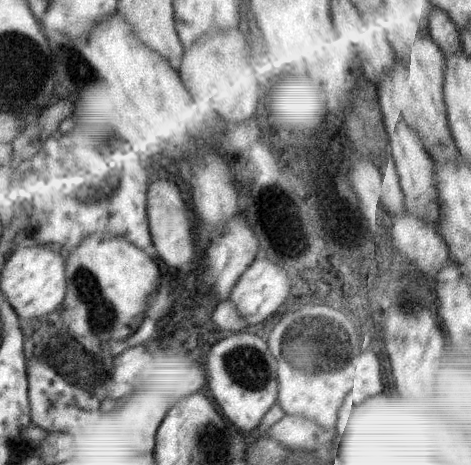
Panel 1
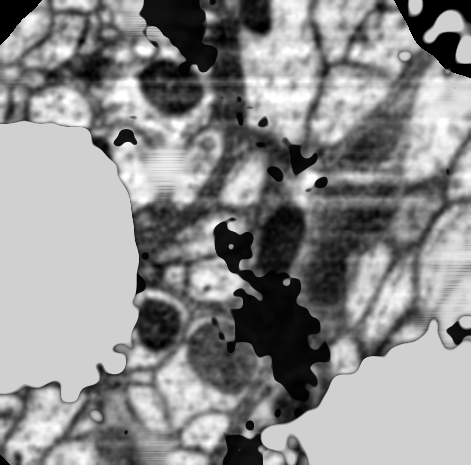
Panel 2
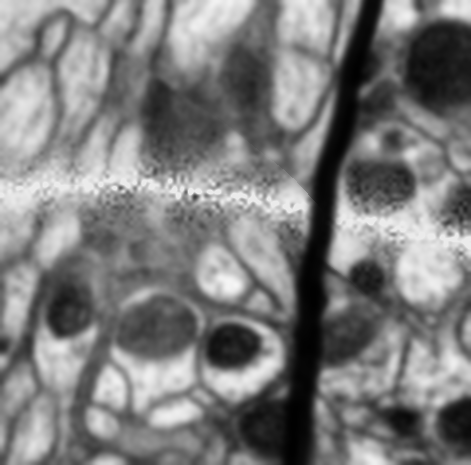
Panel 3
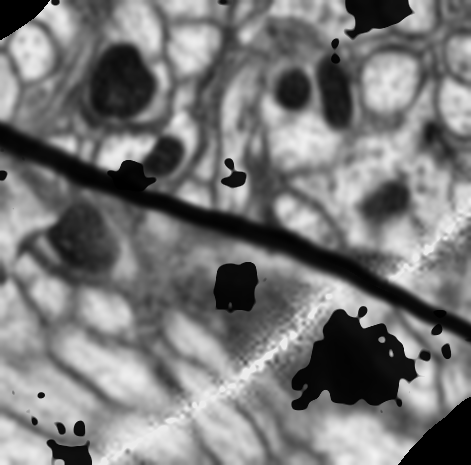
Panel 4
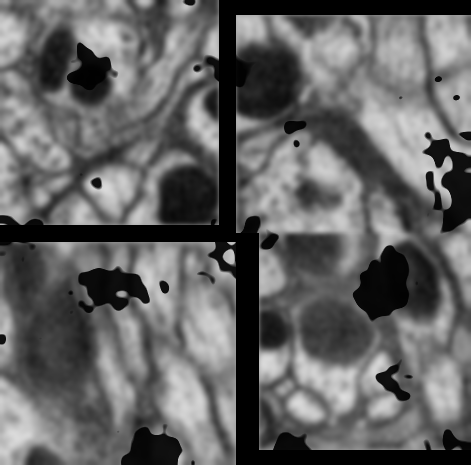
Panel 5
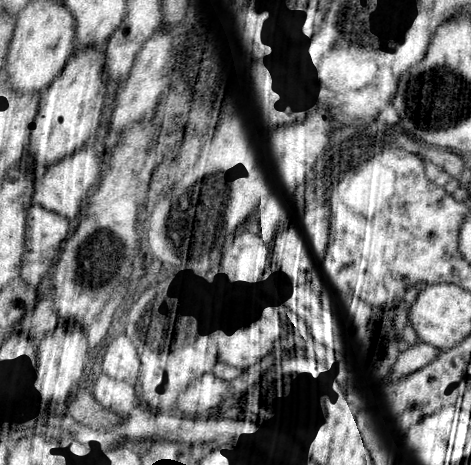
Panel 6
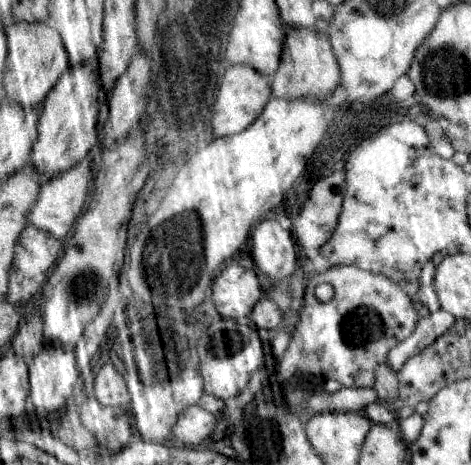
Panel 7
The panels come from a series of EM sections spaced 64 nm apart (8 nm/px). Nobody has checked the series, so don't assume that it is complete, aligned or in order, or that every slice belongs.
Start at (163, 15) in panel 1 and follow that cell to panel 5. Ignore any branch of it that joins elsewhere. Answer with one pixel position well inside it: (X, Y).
(399, 59)

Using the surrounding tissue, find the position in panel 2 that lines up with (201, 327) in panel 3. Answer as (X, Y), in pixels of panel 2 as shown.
(190, 329)

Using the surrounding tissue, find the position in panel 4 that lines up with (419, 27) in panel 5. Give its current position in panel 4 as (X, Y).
(430, 345)

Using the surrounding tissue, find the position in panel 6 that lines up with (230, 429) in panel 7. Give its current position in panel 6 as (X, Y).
(252, 394)

